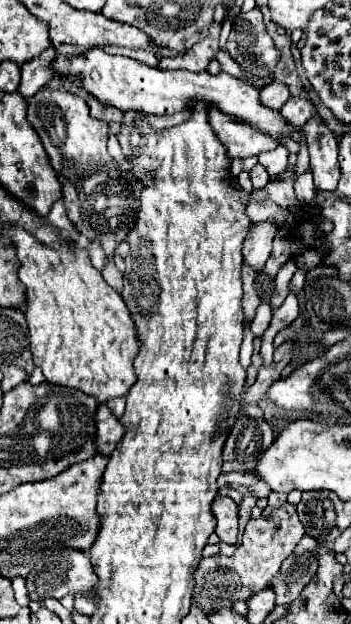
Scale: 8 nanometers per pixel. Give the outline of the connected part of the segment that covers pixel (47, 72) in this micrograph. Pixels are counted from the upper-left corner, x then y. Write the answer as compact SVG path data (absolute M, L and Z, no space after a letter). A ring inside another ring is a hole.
M50 46L44 54L40 54L38 58L34 58L22 66L22 80L20 80L18 92L24 100L28 100L32 94L36 94L52 78L52 70L50 70L52 62L48 62L48 60L52 60L54 54L56 52Z

